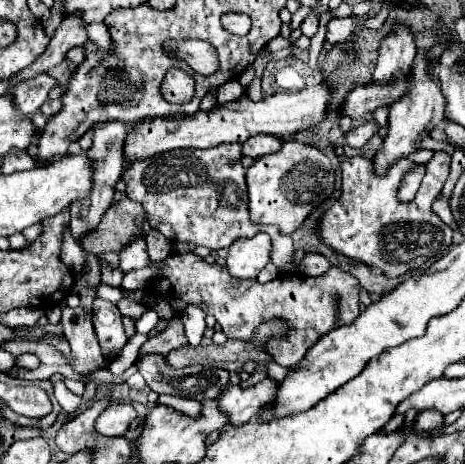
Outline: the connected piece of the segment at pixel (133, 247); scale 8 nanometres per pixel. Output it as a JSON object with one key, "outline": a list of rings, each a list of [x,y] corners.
{"outline":[[[143,238],[133,240],[133,242],[121,252],[121,270],[123,270],[123,272],[147,268],[149,264],[151,264],[151,260],[149,260],[147,244],[145,244]]]}

